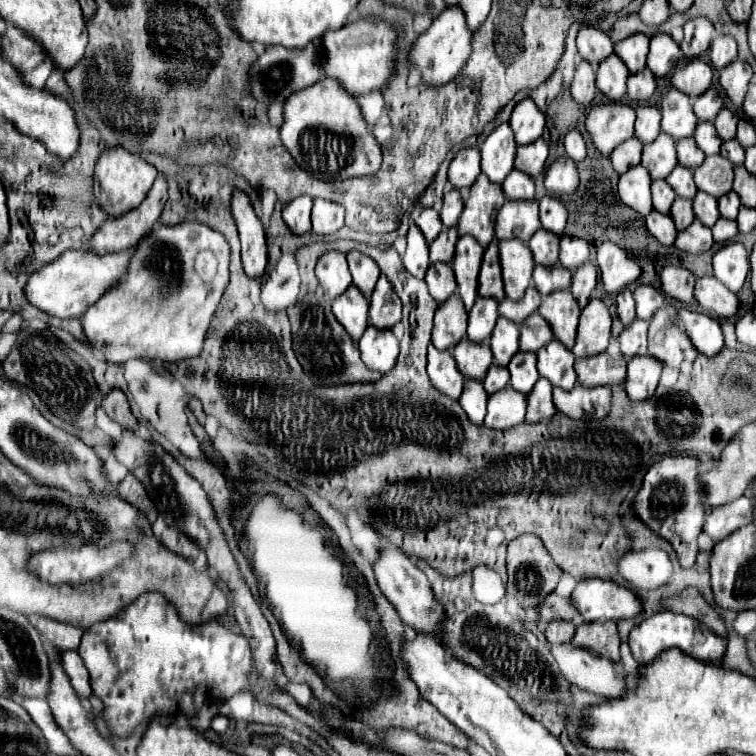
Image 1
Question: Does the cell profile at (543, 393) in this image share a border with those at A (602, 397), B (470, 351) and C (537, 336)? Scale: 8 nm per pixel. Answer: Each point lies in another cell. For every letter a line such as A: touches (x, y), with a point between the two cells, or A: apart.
A: touches (552, 399)
B: apart
C: apart

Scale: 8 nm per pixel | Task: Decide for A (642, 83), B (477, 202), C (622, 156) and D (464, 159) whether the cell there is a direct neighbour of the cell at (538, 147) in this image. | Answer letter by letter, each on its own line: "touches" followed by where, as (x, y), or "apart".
A: apart
B: apart
C: apart
D: apart

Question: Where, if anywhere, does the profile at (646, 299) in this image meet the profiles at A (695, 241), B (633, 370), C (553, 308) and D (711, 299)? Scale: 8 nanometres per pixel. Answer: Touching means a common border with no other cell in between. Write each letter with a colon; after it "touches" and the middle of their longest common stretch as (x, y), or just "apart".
A: apart
B: apart
C: apart
D: apart

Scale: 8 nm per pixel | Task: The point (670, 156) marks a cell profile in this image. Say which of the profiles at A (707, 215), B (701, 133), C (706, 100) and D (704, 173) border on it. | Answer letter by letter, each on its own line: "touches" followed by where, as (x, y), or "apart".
A: apart
B: apart
C: apart
D: apart

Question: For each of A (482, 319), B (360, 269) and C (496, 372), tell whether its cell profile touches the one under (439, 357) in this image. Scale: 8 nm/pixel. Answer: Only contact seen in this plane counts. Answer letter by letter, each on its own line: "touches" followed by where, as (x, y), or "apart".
A: apart
B: apart
C: apart

